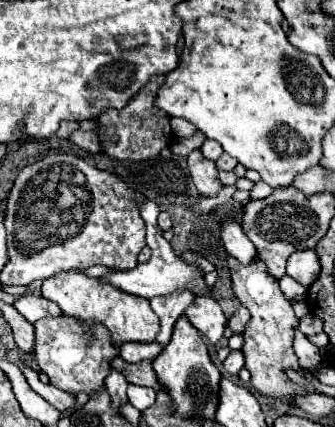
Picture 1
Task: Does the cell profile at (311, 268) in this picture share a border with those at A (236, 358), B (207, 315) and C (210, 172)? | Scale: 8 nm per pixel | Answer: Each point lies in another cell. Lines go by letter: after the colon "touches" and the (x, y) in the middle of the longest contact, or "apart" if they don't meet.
A: apart
B: apart
C: apart

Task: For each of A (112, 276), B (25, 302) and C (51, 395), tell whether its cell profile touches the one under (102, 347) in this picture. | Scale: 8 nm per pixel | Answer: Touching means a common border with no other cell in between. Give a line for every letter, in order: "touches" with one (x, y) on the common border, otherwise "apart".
A: apart
B: touches (47, 317)
C: touches (61, 389)

